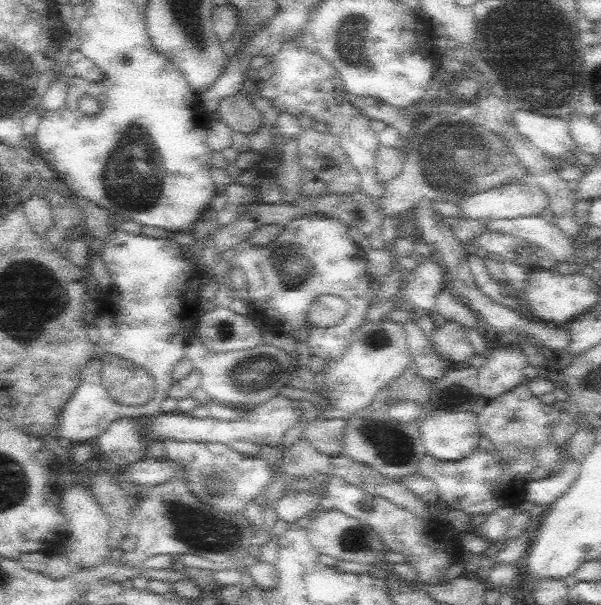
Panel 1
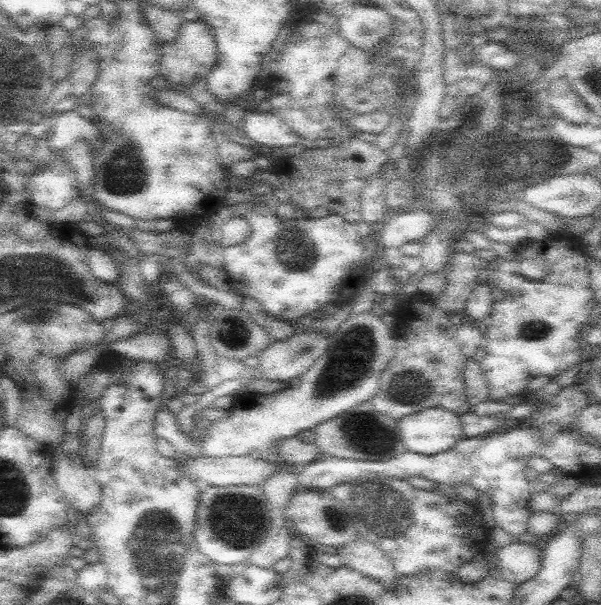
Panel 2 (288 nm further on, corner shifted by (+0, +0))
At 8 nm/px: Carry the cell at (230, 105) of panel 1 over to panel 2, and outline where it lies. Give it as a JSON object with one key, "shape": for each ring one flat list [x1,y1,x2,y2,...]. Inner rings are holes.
{"shape":[[257,108,247,110,243,114,241,130,259,146,273,148,287,148,291,144,297,144,297,132,293,132,289,126,281,122,279,116,271,112,259,112]]}

